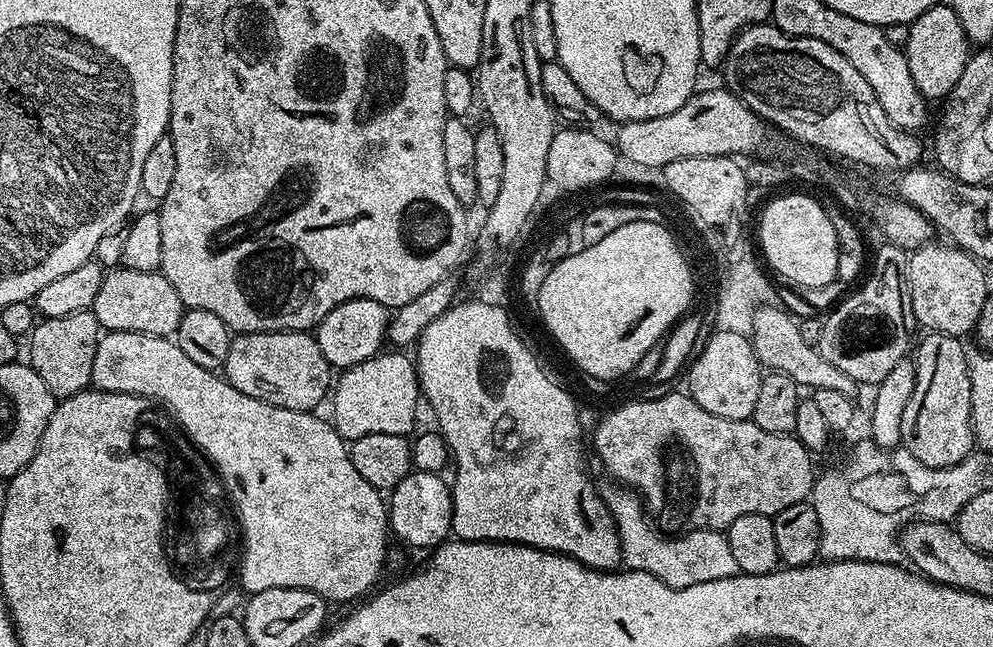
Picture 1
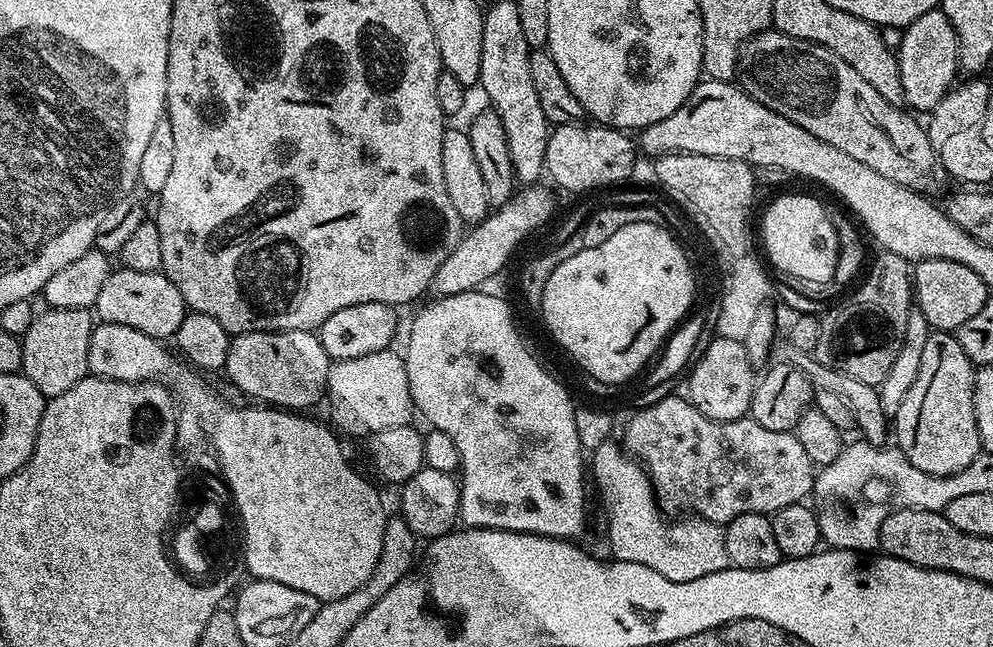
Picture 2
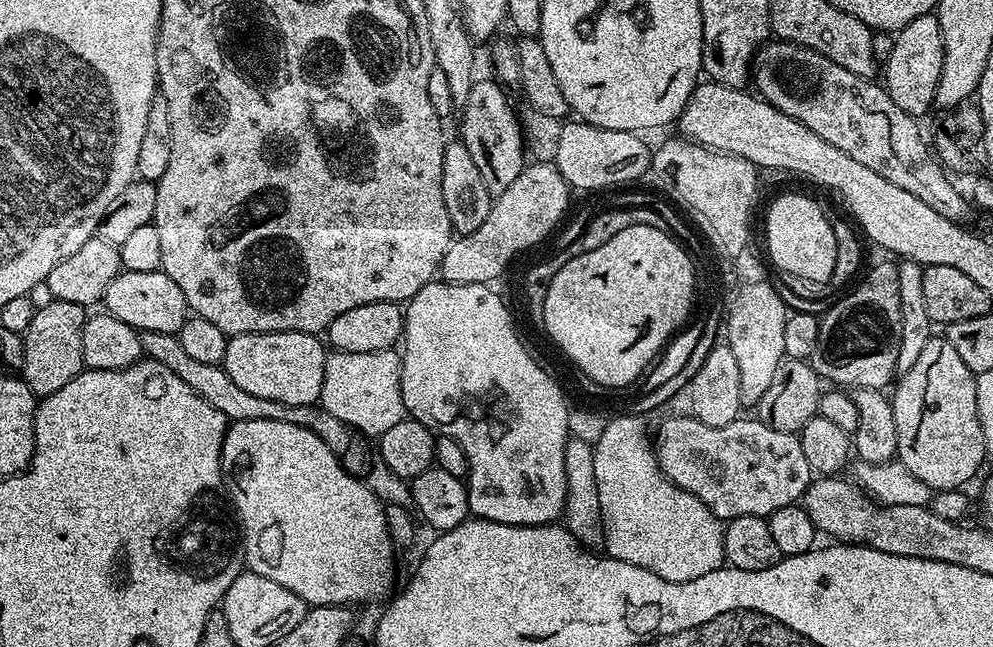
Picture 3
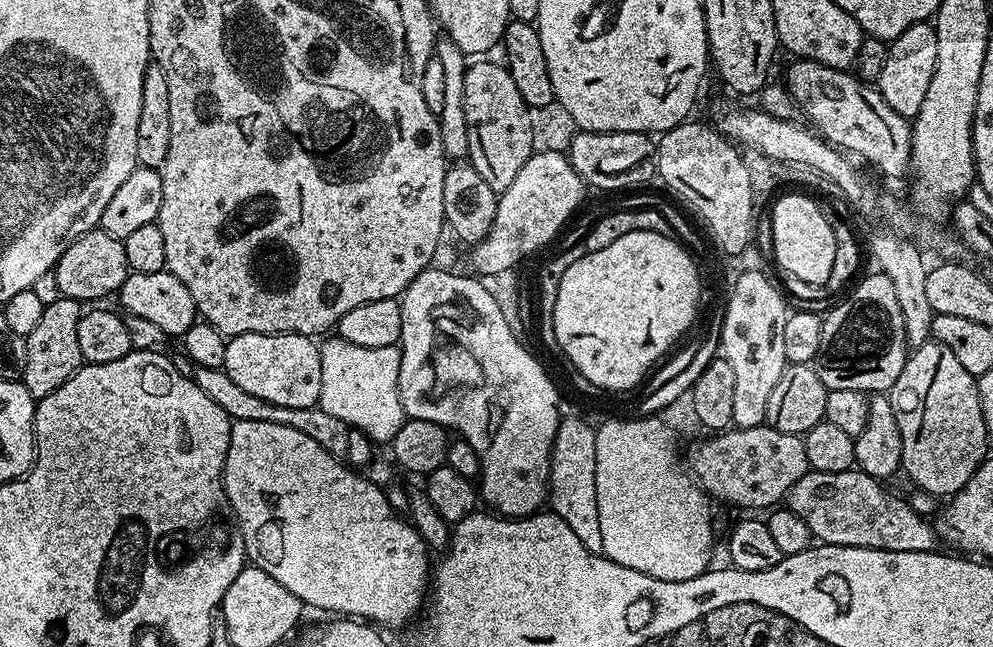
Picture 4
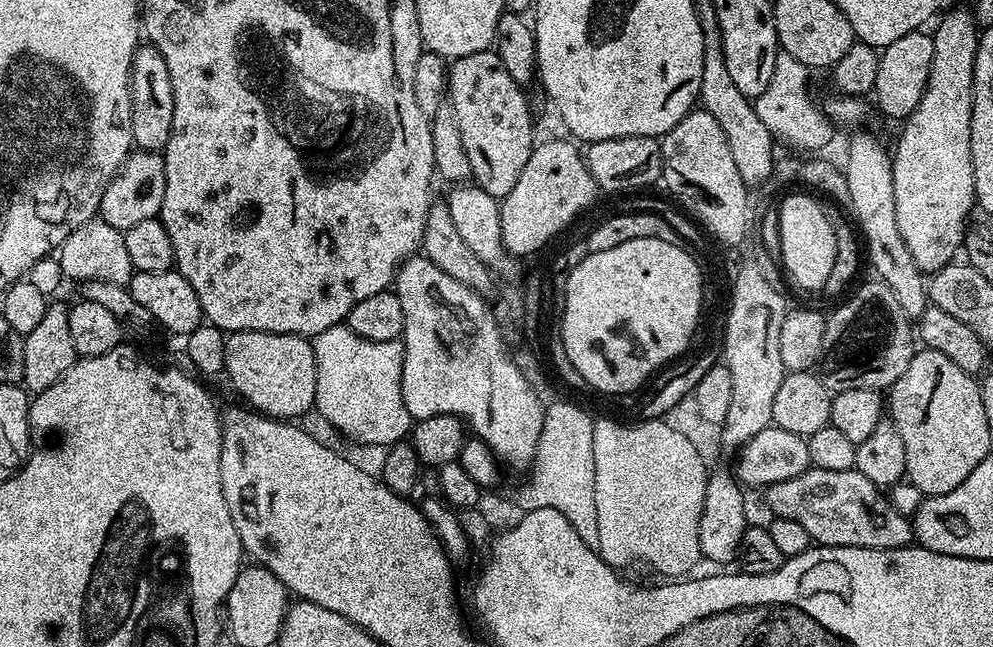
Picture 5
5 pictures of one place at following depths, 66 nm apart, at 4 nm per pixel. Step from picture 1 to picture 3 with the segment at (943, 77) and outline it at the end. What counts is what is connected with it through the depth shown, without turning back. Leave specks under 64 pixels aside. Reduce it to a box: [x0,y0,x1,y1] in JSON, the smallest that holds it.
[882,14,944,118]

